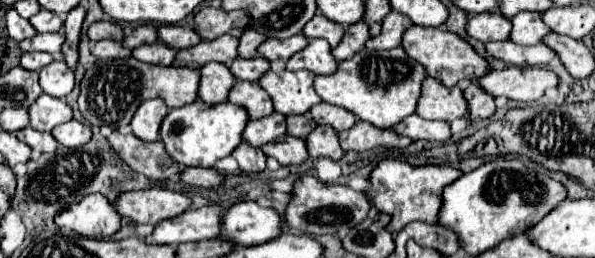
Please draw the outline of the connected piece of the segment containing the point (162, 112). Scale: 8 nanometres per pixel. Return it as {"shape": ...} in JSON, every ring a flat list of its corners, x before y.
{"shape":[[160,97,144,101,132,117,132,133,142,141,156,141,160,137,160,121,166,117,166,113,168,105]]}

